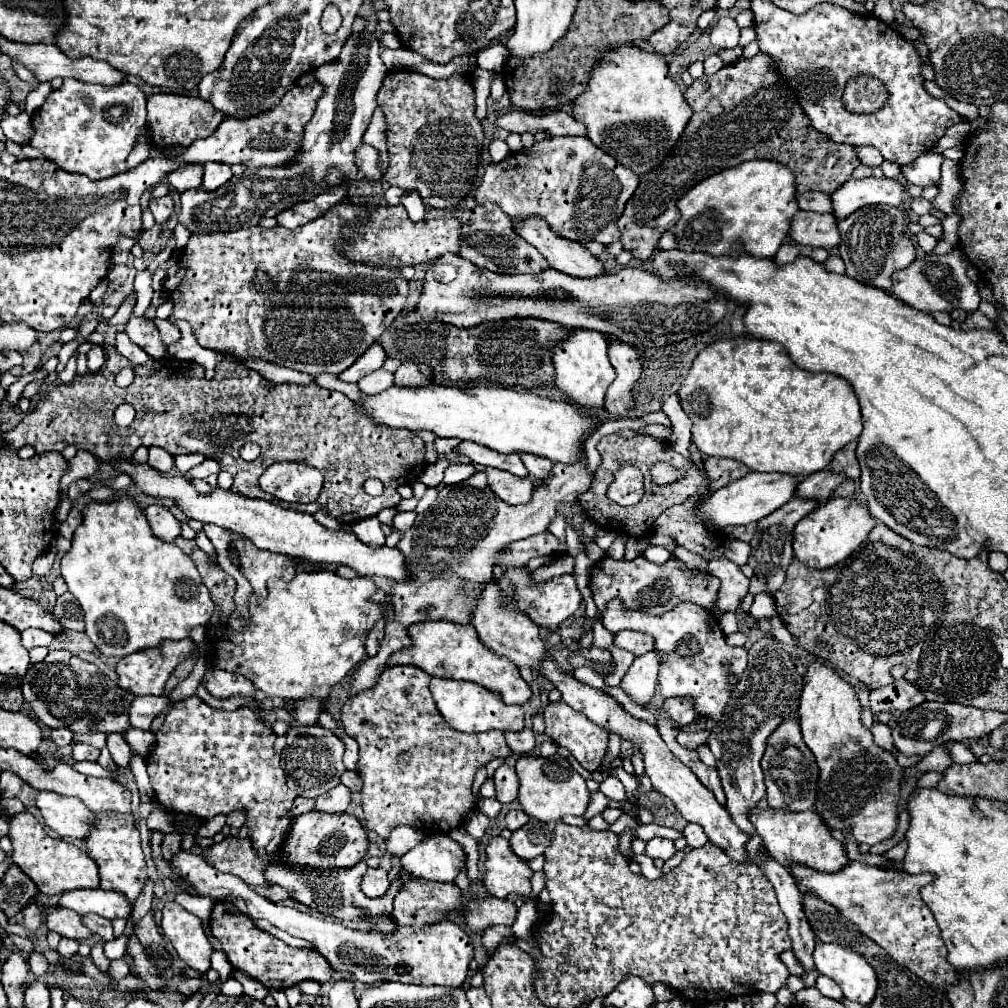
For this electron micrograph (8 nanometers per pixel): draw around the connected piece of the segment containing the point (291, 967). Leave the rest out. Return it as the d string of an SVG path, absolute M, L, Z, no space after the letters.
M220 900L214 904L212 918L210 918L210 930L216 938L220 938L224 954L228 956L232 968L248 974L250 978L256 978L262 982L268 990L286 990L302 980L314 980L314 982L330 982L332 980L332 968L326 962L326 958L318 950L308 948L290 948L276 936L270 936L268 932L262 932L254 926L252 920L248 920L246 914L242 914L232 902Z

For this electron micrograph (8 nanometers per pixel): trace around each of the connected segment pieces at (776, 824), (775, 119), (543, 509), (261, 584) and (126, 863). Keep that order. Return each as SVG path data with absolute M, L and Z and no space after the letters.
M750 810L750 822L758 830L760 838L764 840L766 850L788 870L798 864L812 868L816 872L838 872L848 866L848 852L844 844L828 832L824 822L808 822L808 818L820 818L816 812L788 812L788 810Z
M758 52L752 58L740 58L724 66L712 76L704 74L686 88L684 98L694 110L688 126L672 154L640 178L634 198L630 198L618 220L620 242L634 260L644 264L654 254L660 236L678 222L676 200L700 180L746 160L766 158L788 166L796 174L798 192L820 190L832 194L850 180L852 170L858 166L856 148L830 142L830 138L818 134L798 104L798 96L774 66L774 58Z
M586 460L578 464L554 464L550 478L534 490L526 506L510 506L502 502L490 490L482 472L472 474L460 484L442 486L436 502L424 514L416 516L414 526L398 542L398 548L406 556L408 570L414 574L414 580L408 584L396 584L390 594L396 618L386 622L386 636L382 640L380 652L374 658L366 658L354 672L352 680L344 684L344 688L350 694L372 688L382 674L382 666L386 666L388 656L412 644L408 634L410 624L426 620L470 624L470 612L474 608L478 590L484 582L492 580L496 552L514 540L546 532L556 516L558 504L574 502L590 488L590 482L592 474L586 470Z
M248 538L234 540L230 546L236 548L242 564L240 572L246 576L258 596L266 596L266 584L270 578L284 578L286 582L290 582L290 578L296 576L294 562L286 554L282 556L270 554L268 550L258 550Z
M96 814L96 830L86 838L86 844L90 848L90 858L96 860L100 868L100 888L102 890L116 890L128 898L128 902L136 902L142 894L148 874L146 874L146 862L140 846L140 836L134 826L132 816L106 816Z

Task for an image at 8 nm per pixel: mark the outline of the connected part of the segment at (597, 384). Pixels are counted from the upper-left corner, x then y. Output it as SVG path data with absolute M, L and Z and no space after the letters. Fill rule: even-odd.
M574 328L570 336L554 348L554 368L556 368L556 386L572 402L586 408L604 408L604 394L614 380L614 368L606 358L606 338L594 330Z

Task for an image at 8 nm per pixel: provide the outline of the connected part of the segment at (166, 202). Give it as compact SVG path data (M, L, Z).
M168 194L168 196L164 196L164 198L158 198L158 200L154 200L154 198L150 198L150 212L154 214L154 220L158 222L158 224L162 224L162 222L166 222L168 220L168 216L172 214L172 208L174 208L174 202L172 202L172 196Z

